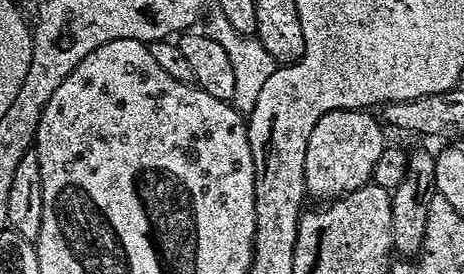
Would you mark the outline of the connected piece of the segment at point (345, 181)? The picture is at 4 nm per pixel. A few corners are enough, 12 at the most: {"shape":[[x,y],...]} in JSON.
{"shape":[[365,109],[311,129],[305,190],[339,199],[372,180],[387,146]]}

